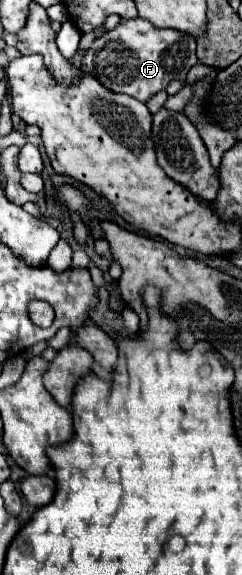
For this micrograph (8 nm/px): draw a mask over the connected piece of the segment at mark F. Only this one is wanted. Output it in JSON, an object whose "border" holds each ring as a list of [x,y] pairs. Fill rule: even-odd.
{"border":[[[121,19],[121,23],[95,39],[91,49],[85,51],[81,67],[103,87],[115,93],[125,93],[147,103],[157,91],[163,91],[173,79],[185,83],[189,69],[197,63],[195,57],[195,39],[187,33],[179,33],[175,29],[157,29],[149,21],[137,19]]]}

